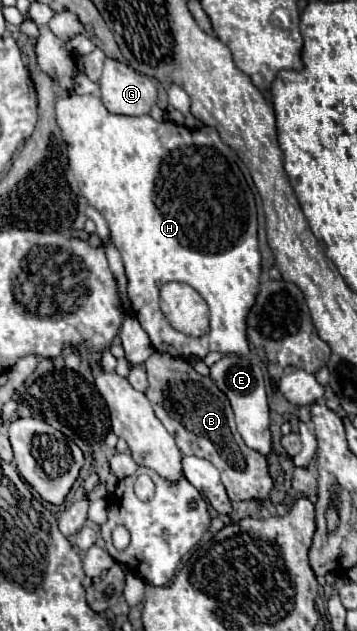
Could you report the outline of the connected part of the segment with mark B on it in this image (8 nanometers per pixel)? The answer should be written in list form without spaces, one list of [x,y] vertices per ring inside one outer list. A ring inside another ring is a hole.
[[[154,353],[146,363],[148,391],[156,417],[176,439],[178,449],[184,455],[196,455],[208,459],[222,477],[226,493],[232,501],[264,499],[272,491],[272,477],[266,467],[264,455],[250,449],[234,425],[234,415],[226,395],[212,383],[210,377],[196,373],[186,361],[170,355]]]

